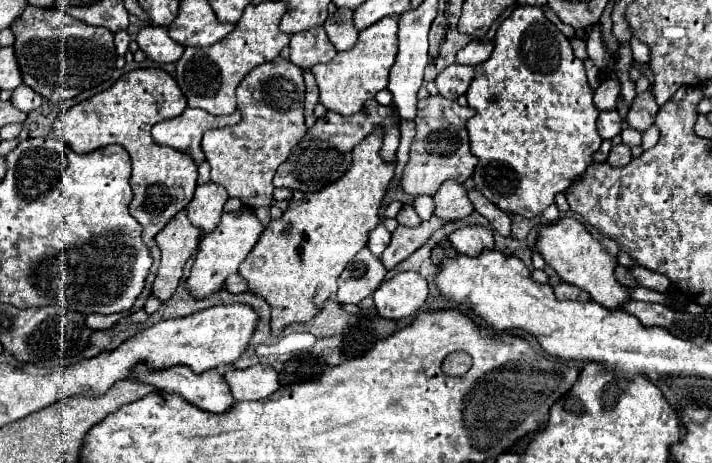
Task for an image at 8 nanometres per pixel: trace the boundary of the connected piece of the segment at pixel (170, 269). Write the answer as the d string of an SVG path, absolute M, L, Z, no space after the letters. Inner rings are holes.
M181 210L159 232L155 240L161 248L161 266L153 284L153 296L161 302L167 302L181 280L185 262L197 250L201 230L191 224L191 220L187 218L187 210Z

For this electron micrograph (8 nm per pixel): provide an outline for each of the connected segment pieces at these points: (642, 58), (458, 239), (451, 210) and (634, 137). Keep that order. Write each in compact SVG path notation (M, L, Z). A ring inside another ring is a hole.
M631 38L631 48L633 52L633 59L639 63L649 63L650 60L650 49L649 47L642 43L638 38Z
M465 226L449 236L453 248L465 256L479 256L483 250L493 248L493 234L483 226Z
M447 180L433 196L433 200L435 200L435 216L439 216L443 222L467 218L473 212L473 204L467 198L465 186L455 180Z
M627 128L622 130L621 134L622 141L627 146L639 146L642 141L642 134L633 128Z

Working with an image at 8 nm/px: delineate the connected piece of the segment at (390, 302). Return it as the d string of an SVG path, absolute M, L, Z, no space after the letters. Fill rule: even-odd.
M409 270L399 272L397 276L385 280L373 296L377 312L383 318L399 320L419 312L427 294L429 294L427 280L419 272Z

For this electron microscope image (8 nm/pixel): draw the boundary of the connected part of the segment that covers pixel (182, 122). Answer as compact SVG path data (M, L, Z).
M185 108L185 112L181 116L155 124L151 134L157 144L171 146L175 150L183 150L183 152L191 154L197 160L197 164L201 164L205 160L205 156L201 152L203 134L211 128L233 126L239 120L241 120L239 110L235 110L229 116L213 116L199 108Z

